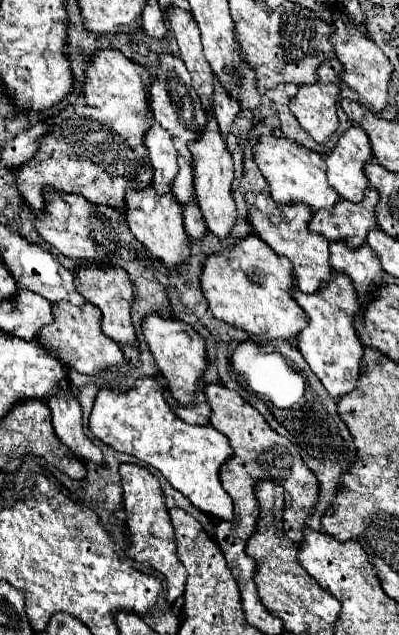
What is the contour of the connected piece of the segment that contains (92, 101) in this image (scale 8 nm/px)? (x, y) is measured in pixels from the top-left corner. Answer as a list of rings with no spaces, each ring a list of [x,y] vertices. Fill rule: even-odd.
[[[105,49],[105,53],[97,53],[85,69],[87,81],[83,87],[83,95],[57,117],[51,119],[53,131],[41,139],[41,147],[35,153],[33,161],[25,163],[17,171],[17,187],[21,195],[31,205],[33,211],[45,211],[45,191],[57,189],[59,193],[79,193],[91,203],[105,203],[109,207],[121,209],[125,207],[127,189],[145,189],[153,183],[153,167],[149,161],[149,153],[145,147],[145,133],[153,125],[151,109],[149,109],[149,87],[153,83],[151,73],[139,65],[129,61],[125,55]]]

